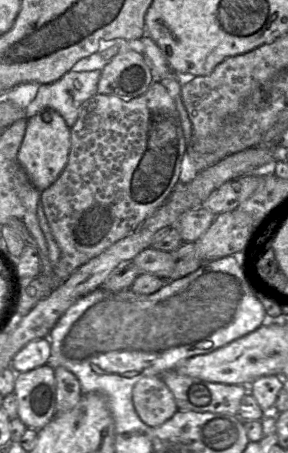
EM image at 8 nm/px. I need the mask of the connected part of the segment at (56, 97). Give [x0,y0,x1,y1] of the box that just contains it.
[25,70,100,128]

